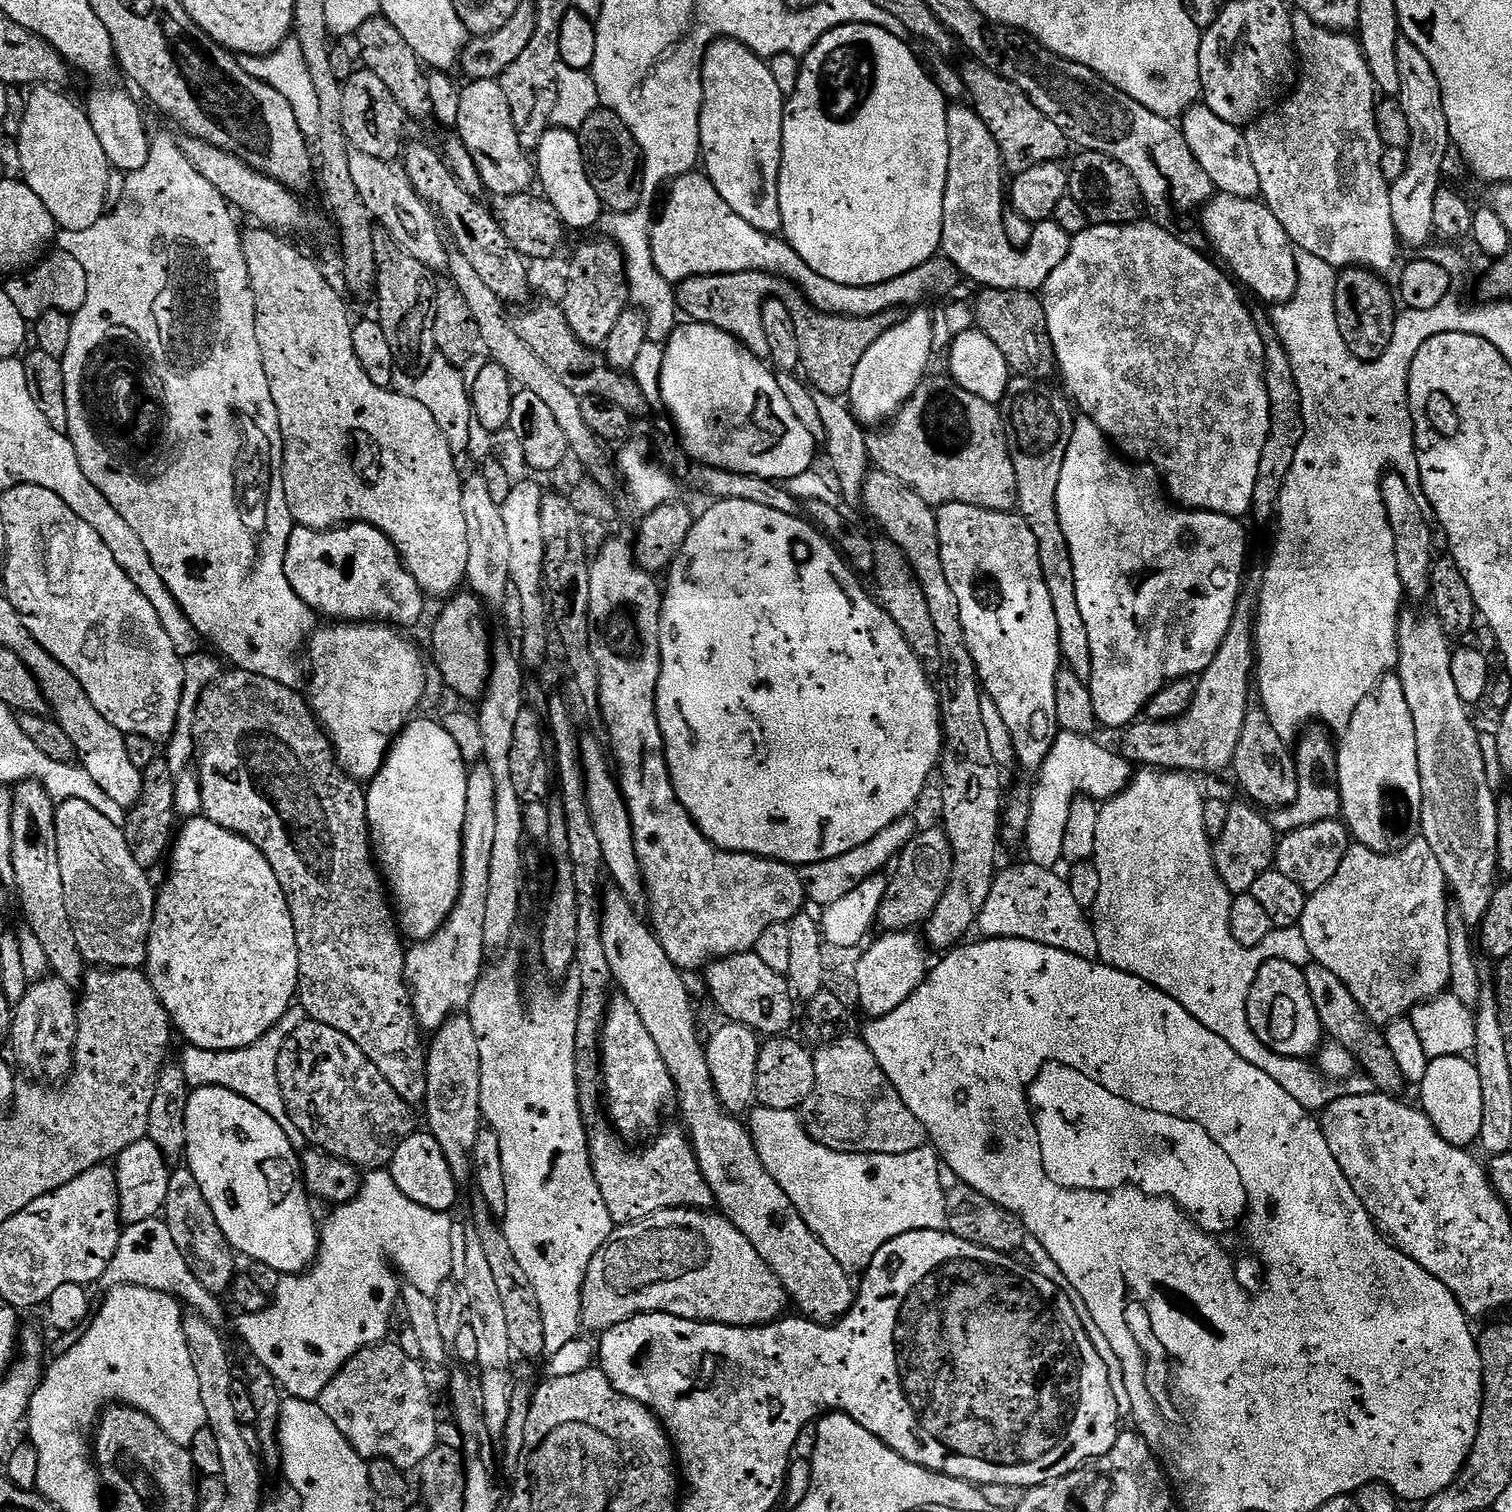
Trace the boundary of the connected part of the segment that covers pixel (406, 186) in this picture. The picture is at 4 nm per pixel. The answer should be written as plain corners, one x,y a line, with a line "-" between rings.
356,152
349,155
348,162
352,181
362,202
366,202
366,210
370,210
373,221
379,227
385,228
396,245
406,250
406,254
410,254
410,258
422,262
422,266
426,266
429,273
443,273
448,267
449,251
444,248
440,238
438,218
428,201
416,193
407,176
398,172
396,176
389,161
370,158
370,154

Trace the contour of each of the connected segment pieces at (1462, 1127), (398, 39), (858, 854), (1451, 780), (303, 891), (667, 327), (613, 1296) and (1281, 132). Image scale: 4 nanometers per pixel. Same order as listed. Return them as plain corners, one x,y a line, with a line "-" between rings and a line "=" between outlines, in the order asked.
1447,1056
1431,1060
1418,1086
1420,1108
1430,1118
1440,1137
1459,1148
1471,1147
1482,1128
1482,1086
1475,1063
1464,1056
=
383,15
371,16
354,33
354,40
360,43
359,59
364,59
363,67
367,71
378,74
383,84
394,94
394,102
404,111
405,117
428,116
431,108
428,102
428,77
422,67
421,60
416,57
414,50
406,46
406,38
394,30
394,26
=
912,818
896,820
890,826
886,826
886,830
882,830
882,834
870,838
870,842
862,842
862,846
850,850
850,854
838,854
838,858
830,858
826,862
803,865
799,869
799,874
805,897
811,903
813,900
814,903
820,904
819,906
830,905
845,897
866,879
876,873
883,873
886,869
884,867
888,863
889,867
899,857
900,851
912,841
917,831
918,825
912,821
=
1401,611
1396,626
1395,675
1400,677
1402,694
1406,696
1406,706
1410,708
1410,718
1414,722
1414,742
1418,752
1418,774
1422,778
1422,814
1420,830
1422,839
1430,842
1438,866
1442,866
1444,880
1454,901
1455,911
1469,926
1479,925
1480,919
1490,906
1490,898
1498,887
1498,796
1492,793
1493,781
1486,774
1486,767
1479,750
1478,728
1468,717
1469,705
1458,698
1454,686
1454,676
1450,674
1453,649
1448,648
1449,637
1439,620
1419,620
1412,612
=
225,671
200,693
200,698
196,702
193,736
196,738
198,764
200,760
198,775
202,786
203,815
207,816
210,822
214,822
230,832
236,832
237,835
256,846
266,858
266,862
270,862
270,866
278,878
278,886
282,886
282,890
286,894
286,902
290,906
290,918
294,918
294,934
298,942
299,1004
306,1009
311,1019
326,1026
334,1026
334,1030
346,1034
346,1038
350,1038
350,1042
354,1042
358,1046
358,1050
362,1050
362,1054
366,1054
366,1058
370,1062
374,1062
374,1066
378,1066
382,1078
386,1078
386,1082
390,1082
390,1086
394,1086
398,1098
402,1098
413,1106
423,1105
426,1098
426,1078
428,1077
426,1044
425,1041
420,1041
422,1032
417,1025
416,1014
412,1010
408,981
404,979
406,944
398,931
394,909
386,895
386,885
374,863
366,802
364,801
365,789
360,787
357,781
345,778
338,771
332,746
329,744
323,728
313,716
312,709
309,708
305,697
297,689
287,688
274,680
267,680
249,672
=
643,210
635,212
614,212
605,215
602,227
607,235
618,245
626,277
626,296
647,320
647,339
657,342
667,341
668,336
678,327
678,309
673,285
654,266
652,258
652,239
650,237
650,216
=
671,1208
655,1212
634,1225
625,1236
617,1235
598,1250
584,1279
581,1325
595,1334
632,1320
647,1312
665,1312
678,1318
709,1324
729,1324
731,1328
759,1328
785,1315
788,1292
750,1242
728,1220
712,1210
=
1299,10
1291,13
1291,19
1294,56
1298,64
1300,60
1300,77
1296,80
1296,89
1277,108
1270,109
1271,107
1269,107
1267,111
1257,116
1247,125
1244,132
1244,141
1250,154
1250,162
1254,162
1254,170
1258,172
1260,196
1263,203
1267,204
1269,210
1274,214
1274,218
1278,218
1278,222
1282,222
1282,230
1286,230
1286,234
1299,251
1314,254
1314,258
1322,258
1322,262
1326,262
1331,268
1337,270
1355,266
1369,269
1377,274
1385,274
1384,272
1390,271
1392,267
1394,267
1393,269
1397,267
1396,246
1398,246
1398,239
1394,222
1391,221
1390,196
1388,194
1390,184
1381,172
1380,154
1382,145
1376,129
1378,89
1370,74
1370,66
1364,57
1364,51
1360,49
1360,41
1355,35
1348,32
1334,32
1331,28
1323,28
1321,24
1314,22
1306,13

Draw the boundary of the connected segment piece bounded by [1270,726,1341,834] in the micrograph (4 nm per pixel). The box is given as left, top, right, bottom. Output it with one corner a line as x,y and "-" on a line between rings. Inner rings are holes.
1308,726
1301,731
1294,744
1296,761
1296,780
1298,781
1298,798
1289,808
1277,808
1271,813
1272,829
1278,834
1293,832
1314,822
1335,820
1341,815
1340,789
1329,778
1336,774
1337,745
1331,740
1329,729
1324,726
-
1328,776
1328,780
1326,779

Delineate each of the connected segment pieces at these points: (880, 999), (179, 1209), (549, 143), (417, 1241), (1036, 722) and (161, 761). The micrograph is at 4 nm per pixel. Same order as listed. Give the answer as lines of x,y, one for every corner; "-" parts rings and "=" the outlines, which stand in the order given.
915,931
889,932
881,937
881,940
874,941
869,948
867,945
863,949
857,970
857,990
860,995
858,1008
859,1011
864,1011
865,1017
868,1018
889,1016
891,1012
898,1010
898,1006
902,1006
902,1002
906,1002
906,998
910,998
910,994
914,994
914,990
918,990
918,986
930,971
929,949
926,947
925,941
=
181,1166
169,1175
162,1216
168,1221
170,1235
174,1237
178,1250
182,1250
182,1258
186,1258
194,1278
198,1278
206,1290
227,1293
238,1275
237,1257
226,1234
222,1234
222,1226
218,1226
218,1218
214,1218
214,1210
210,1210
210,1202
206,1202
206,1194
202,1194
202,1186
198,1186
198,1178
194,1178
191,1168
=
549,127
542,134
540,145
534,150
534,172
538,184
544,187
543,195
554,206
554,210
558,210
565,229
590,228
599,223
602,205
598,194
594,194
594,186
590,186
590,178
582,162
580,138
575,131
=
372,1170
363,1177
360,1193
348,1204
333,1207
328,1221
323,1221
319,1229
320,1251
310,1270
299,1274
284,1274
281,1285
271,1297
266,1310
258,1314
240,1314
235,1318
236,1332
244,1339
246,1347
252,1351
257,1365
265,1368
276,1379
281,1389
293,1400
319,1401
322,1390
346,1366
354,1354
363,1348
387,1341
390,1333
391,1308
401,1295
401,1281
396,1281
388,1260
396,1263
396,1268
422,1294
435,1298
438,1290
452,1275
451,1226
453,1217
447,1212
435,1212
426,1206
418,1206
394,1182
391,1171
=
969,504
939,505
936,512
936,538
940,543
946,582
950,582
954,598
958,598
958,614
966,634
966,646
974,658
983,695
988,696
1002,713
1002,722
1006,722
1006,727
1010,729
1019,767
1024,767
1032,774
1039,773
1046,762
1047,752
1054,746
1060,727
1058,710
1054,707
1054,686
1062,667
1062,657
1058,618
1054,618
1054,606
1050,602
1050,592
1046,590
1040,569
1036,540
1019,515
991,512
=
157,756
154,762
142,771
144,781
140,802
127,813
123,830
126,846
130,846
130,854
134,854
134,862
138,862
138,866
142,866
145,870
152,870
163,856
165,859
169,855
170,845
174,840
174,829
178,824
174,810
176,777
172,775
168,761
162,756

